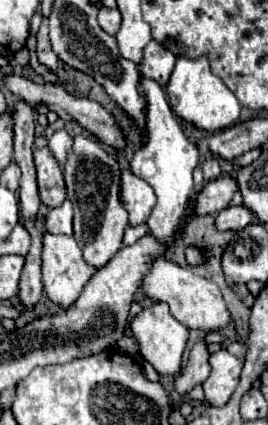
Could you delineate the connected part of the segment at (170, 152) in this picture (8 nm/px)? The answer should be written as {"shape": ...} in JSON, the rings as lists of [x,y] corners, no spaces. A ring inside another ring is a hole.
{"shape":[[[141,76],[139,80],[139,92],[143,94],[147,106],[145,106],[145,118],[147,118],[147,144],[141,146],[133,158],[131,158],[131,172],[139,178],[143,178],[157,194],[157,204],[147,220],[151,234],[161,242],[161,244],[169,244],[171,240],[179,238],[179,232],[183,228],[183,220],[185,220],[185,210],[187,204],[191,202],[191,196],[195,194],[193,188],[193,170],[195,166],[199,166],[201,154],[195,148],[193,142],[189,142],[169,104],[165,98],[165,92],[159,84],[155,84],[155,80],[147,80],[145,76]]]}

